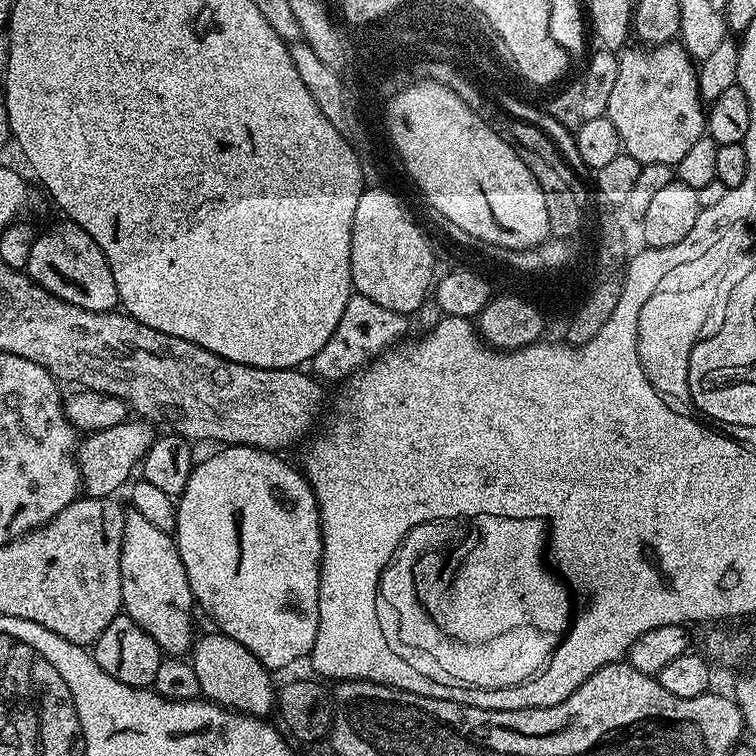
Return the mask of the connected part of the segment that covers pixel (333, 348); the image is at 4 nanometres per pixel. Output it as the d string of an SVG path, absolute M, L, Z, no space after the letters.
M360 293L353 294L347 300L346 309L330 341L326 342L322 350L310 361L311 371L319 379L345 381L349 376L361 370L371 359L401 341L408 328L407 320L409 319L401 312L379 306L378 303Z

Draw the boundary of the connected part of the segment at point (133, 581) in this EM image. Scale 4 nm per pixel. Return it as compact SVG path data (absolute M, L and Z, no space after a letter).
M135 510L129 511L124 518L120 573L123 611L131 620L138 622L138 626L142 626L142 630L146 630L154 642L158 642L161 653L183 657L194 643L194 601L190 582L186 578L186 566L175 539L155 528L151 522L146 522L146 518Z

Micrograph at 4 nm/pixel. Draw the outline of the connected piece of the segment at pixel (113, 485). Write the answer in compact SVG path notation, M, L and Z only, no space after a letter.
M129 418L123 424L110 426L101 432L93 432L87 438L81 439L74 455L76 465L80 467L83 491L97 498L108 498L116 494L112 492L118 491L124 483L129 483L128 475L135 468L137 471L138 465L150 450L153 439L153 425L140 418Z

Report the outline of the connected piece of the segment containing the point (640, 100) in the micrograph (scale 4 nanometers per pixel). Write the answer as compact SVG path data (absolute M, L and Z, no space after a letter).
M679 42L671 44L658 44L652 46L632 46L625 47L619 53L620 65L618 66L618 79L614 81L614 91L610 93L610 106L606 113L608 120L614 122L614 130L618 130L618 138L620 139L621 149L627 155L632 156L637 160L640 165L645 164L670 164L675 165L678 163L685 154L690 150L690 146L694 146L694 142L698 142L700 136L705 135L706 132L706 104L700 98L700 87L698 86L698 68L694 63L688 51L684 49L684 45Z

